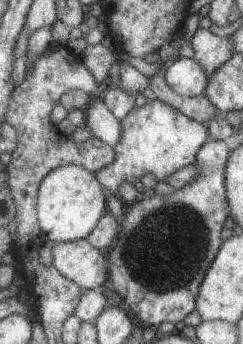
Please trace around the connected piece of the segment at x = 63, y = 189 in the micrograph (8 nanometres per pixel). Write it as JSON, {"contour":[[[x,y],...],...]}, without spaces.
{"contour":[[[68,164],[52,170],[42,180],[37,199],[37,218],[41,230],[54,243],[86,239],[108,212],[107,193],[94,173],[84,166]]]}

